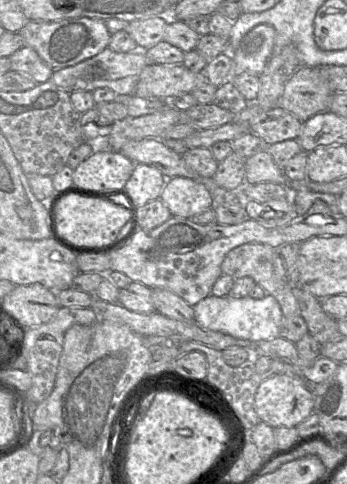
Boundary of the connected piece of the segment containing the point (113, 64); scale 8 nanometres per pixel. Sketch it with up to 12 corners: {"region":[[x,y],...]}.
{"region":[[109,47],[49,81],[69,94],[109,88],[134,93],[145,51]]}

